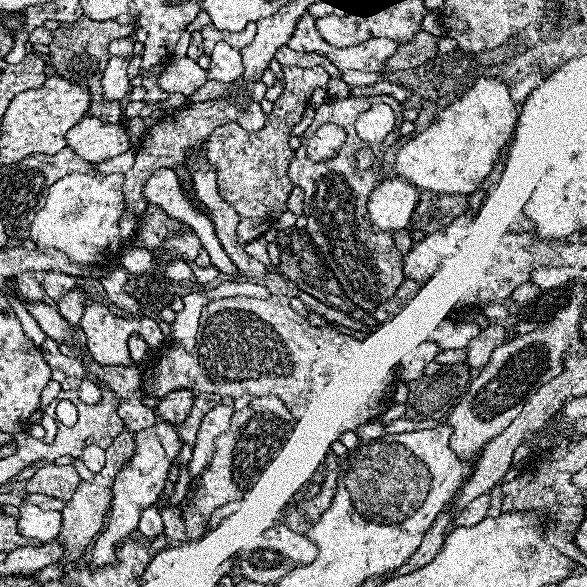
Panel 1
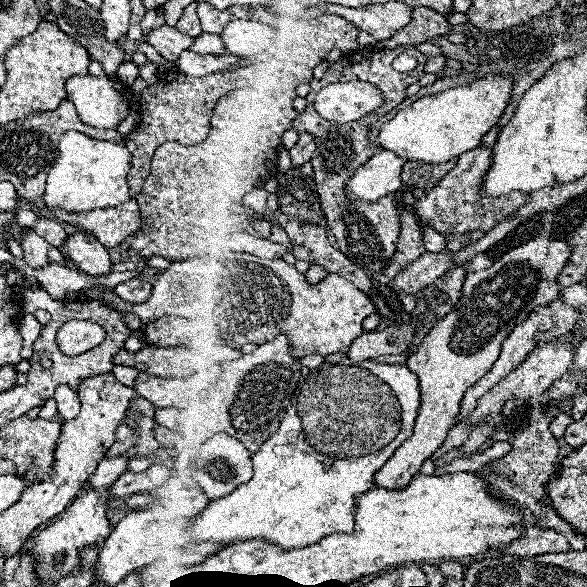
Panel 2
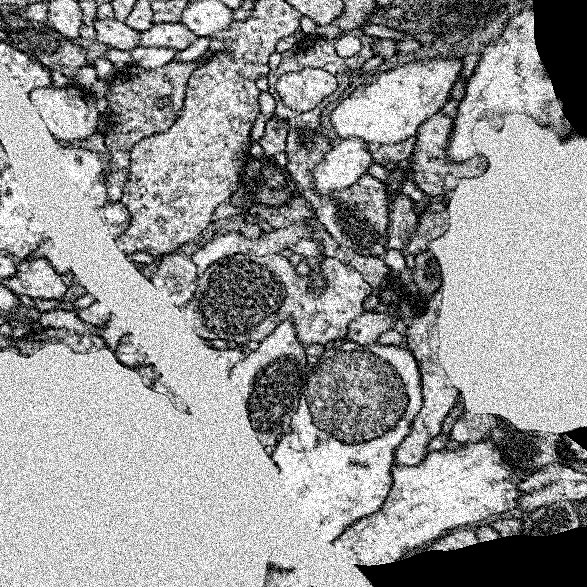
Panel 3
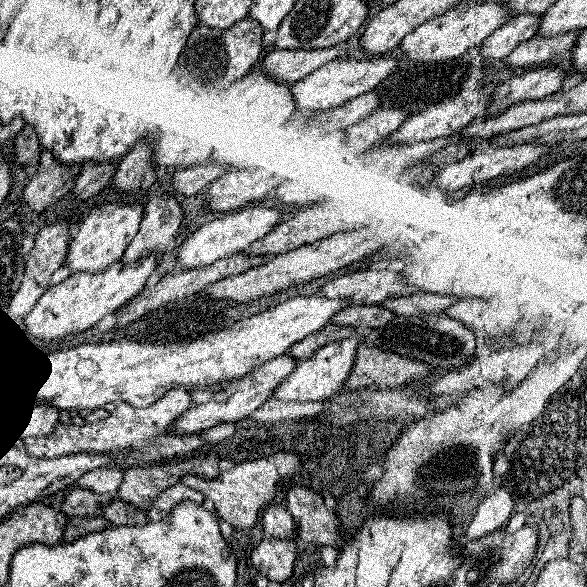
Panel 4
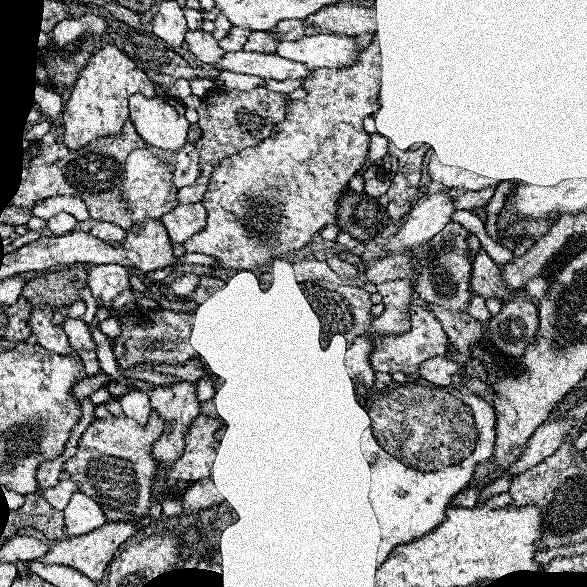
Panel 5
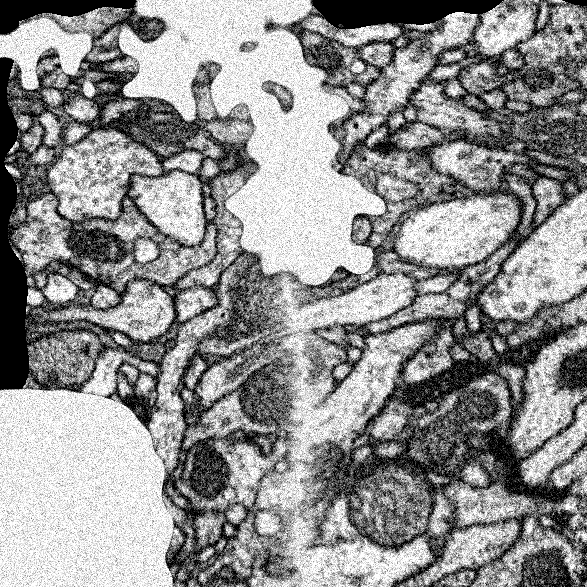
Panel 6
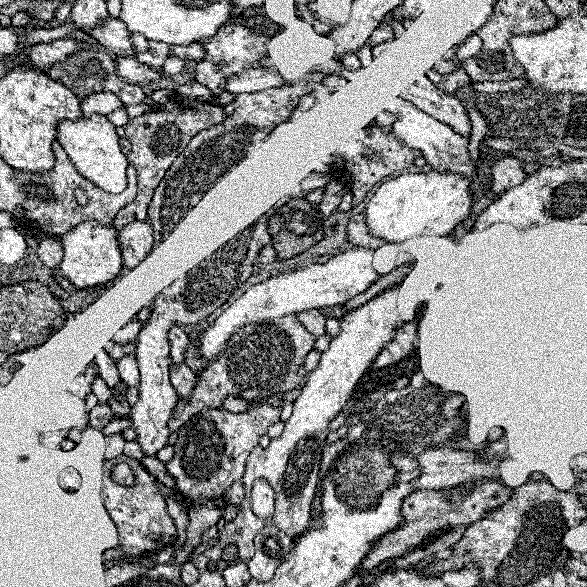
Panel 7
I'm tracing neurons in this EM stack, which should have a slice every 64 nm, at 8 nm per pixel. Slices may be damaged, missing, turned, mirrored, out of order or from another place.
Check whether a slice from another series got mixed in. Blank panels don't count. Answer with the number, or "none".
4

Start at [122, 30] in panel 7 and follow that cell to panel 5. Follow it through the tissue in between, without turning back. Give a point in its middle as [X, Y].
[201, 45]

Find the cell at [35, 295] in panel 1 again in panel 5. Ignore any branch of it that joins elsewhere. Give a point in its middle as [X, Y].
[107, 281]

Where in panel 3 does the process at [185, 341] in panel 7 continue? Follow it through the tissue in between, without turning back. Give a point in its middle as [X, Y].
[101, 311]

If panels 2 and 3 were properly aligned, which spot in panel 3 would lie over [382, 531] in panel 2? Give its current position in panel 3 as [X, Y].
[416, 504]

